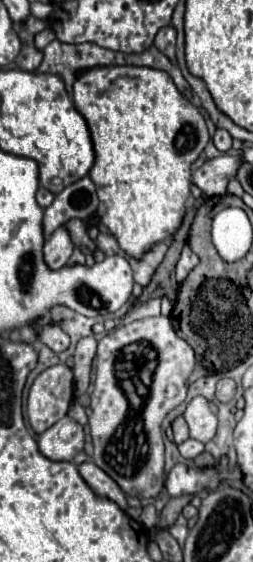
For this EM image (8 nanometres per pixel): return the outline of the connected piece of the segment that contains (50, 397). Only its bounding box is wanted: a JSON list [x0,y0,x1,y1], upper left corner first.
[27,363,73,433]

